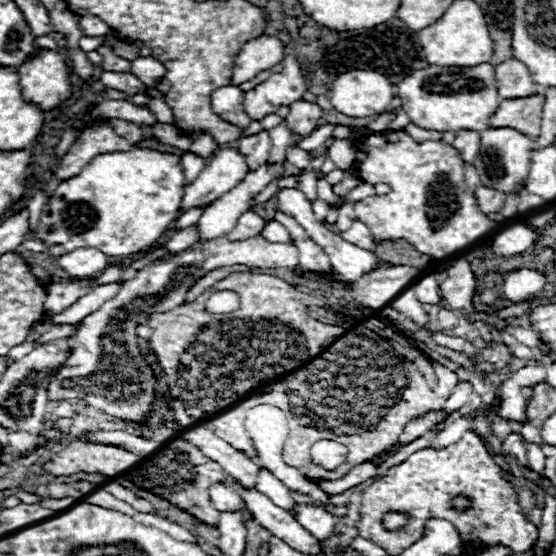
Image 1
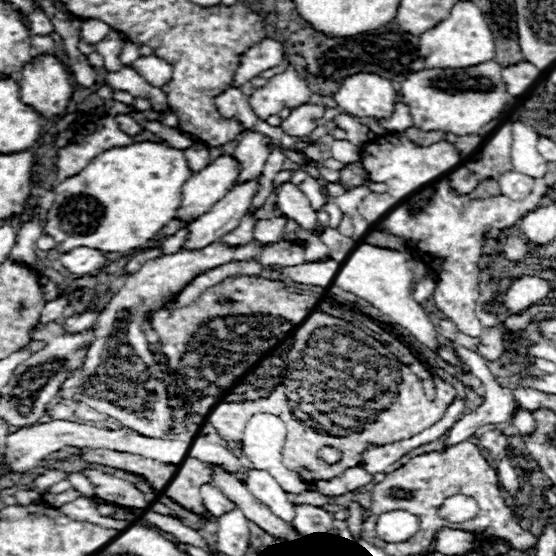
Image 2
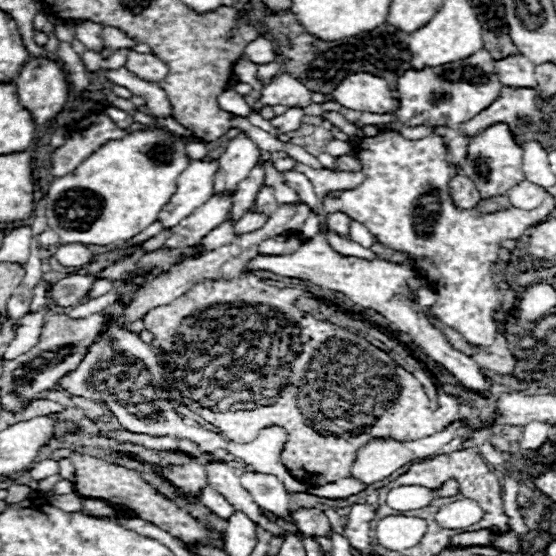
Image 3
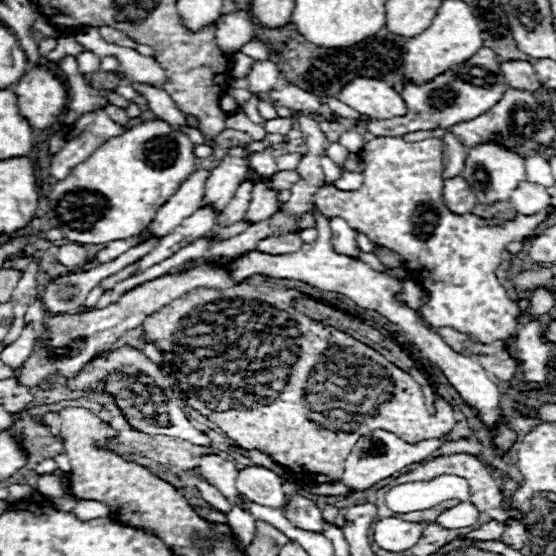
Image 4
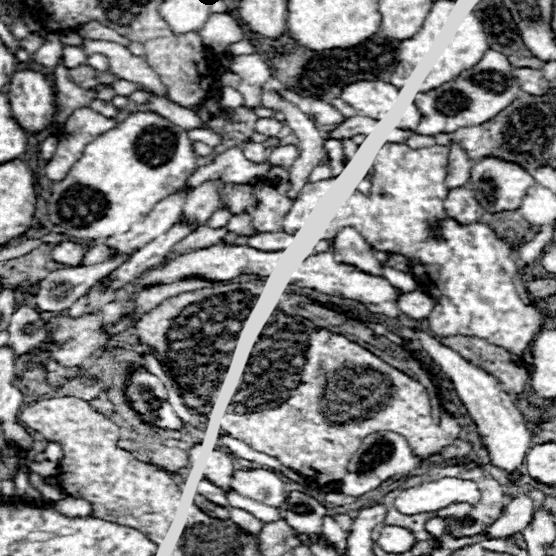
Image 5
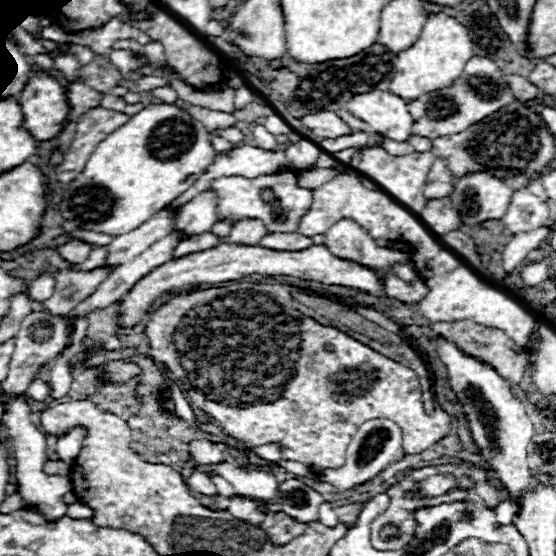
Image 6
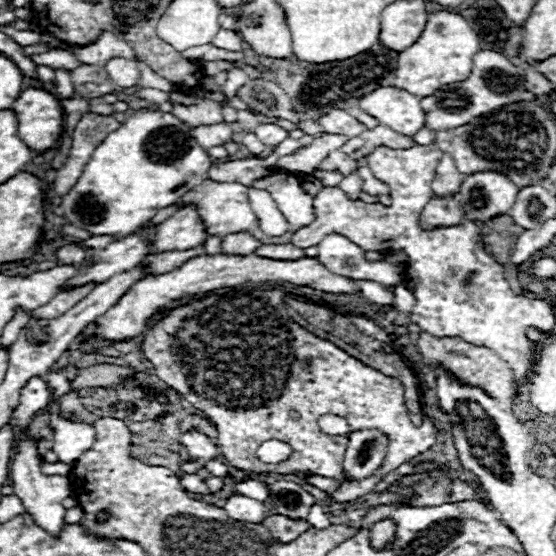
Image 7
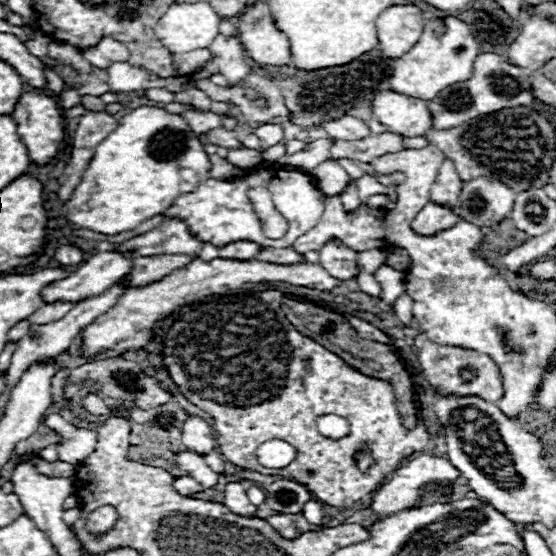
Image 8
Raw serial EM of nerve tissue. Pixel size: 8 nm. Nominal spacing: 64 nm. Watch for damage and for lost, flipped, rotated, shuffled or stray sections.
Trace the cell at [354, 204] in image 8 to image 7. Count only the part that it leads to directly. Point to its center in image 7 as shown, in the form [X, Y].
[351, 185]

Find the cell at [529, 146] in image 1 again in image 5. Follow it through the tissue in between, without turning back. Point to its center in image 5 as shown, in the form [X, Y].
[499, 185]

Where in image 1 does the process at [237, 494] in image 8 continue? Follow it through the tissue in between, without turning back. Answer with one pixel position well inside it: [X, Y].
[233, 531]

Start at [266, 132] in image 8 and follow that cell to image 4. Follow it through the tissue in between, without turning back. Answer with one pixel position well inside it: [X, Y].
[282, 126]

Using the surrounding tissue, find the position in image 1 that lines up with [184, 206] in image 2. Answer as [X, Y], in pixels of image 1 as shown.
[182, 208]

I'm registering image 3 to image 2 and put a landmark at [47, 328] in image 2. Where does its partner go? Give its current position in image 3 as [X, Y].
[42, 323]

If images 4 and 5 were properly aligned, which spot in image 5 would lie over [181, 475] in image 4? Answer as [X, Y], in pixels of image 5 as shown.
[176, 473]

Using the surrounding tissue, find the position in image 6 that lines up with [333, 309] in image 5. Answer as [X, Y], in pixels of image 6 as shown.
[329, 297]

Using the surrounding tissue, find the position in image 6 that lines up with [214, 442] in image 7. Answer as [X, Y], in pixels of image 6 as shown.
[216, 440]

